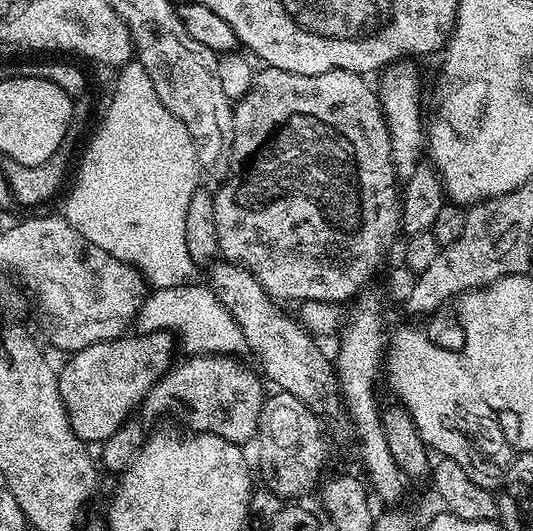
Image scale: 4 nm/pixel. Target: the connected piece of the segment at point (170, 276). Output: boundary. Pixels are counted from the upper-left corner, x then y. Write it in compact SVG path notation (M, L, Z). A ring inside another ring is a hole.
M133 59L119 70L120 73L116 77L116 86L112 89L112 98L108 101L108 106L104 109L104 118L100 121L100 126L96 129L96 134L88 141L88 146L84 149L84 158L75 166L76 182L67 190L68 198L64 201L64 209L62 215L70 223L70 227L74 227L74 231L78 231L78 235L82 235L86 239L90 239L90 243L94 243L94 247L102 247L102 251L106 251L110 255L114 255L114 259L126 262L132 265L144 277L145 282L153 290L178 287L179 285L189 284L193 280L192 272L194 266L190 259L190 251L186 251L186 207L190 207L190 195L194 195L194 191L198 188L202 181L200 172L200 164L196 158L196 148L190 139L190 131L186 131L186 127L174 115L170 115L170 111L166 111L166 107L162 103L162 99L158 99L158 91L154 91L154 83L150 83L150 75L146 75L146 71L141 67L140 62Z

